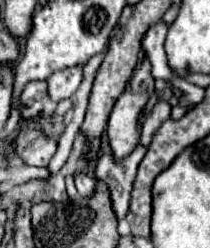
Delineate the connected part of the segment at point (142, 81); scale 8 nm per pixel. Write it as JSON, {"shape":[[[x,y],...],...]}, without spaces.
{"shape":[[[142,59],[140,67],[130,79],[130,89],[124,91],[108,119],[108,141],[116,161],[122,161],[138,145],[138,113],[146,105],[150,93],[154,91],[154,77],[150,75],[150,63]]]}

